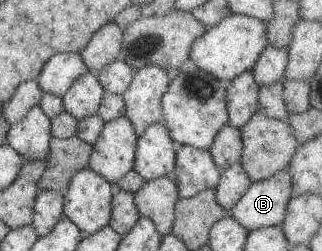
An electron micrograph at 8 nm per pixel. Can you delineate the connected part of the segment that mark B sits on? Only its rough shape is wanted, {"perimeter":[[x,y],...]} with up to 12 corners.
{"perimeter":[[285,169],[252,182],[228,215],[245,231],[280,225]]}

